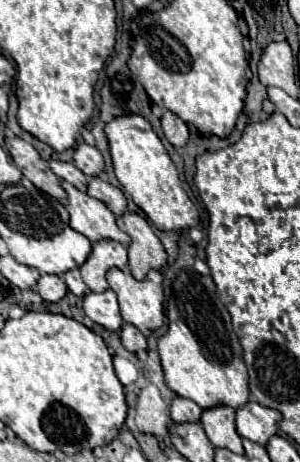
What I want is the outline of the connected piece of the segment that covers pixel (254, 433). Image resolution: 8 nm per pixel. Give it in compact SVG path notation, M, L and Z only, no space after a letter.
M249 400L243 408L235 410L235 426L239 436L245 436L261 446L265 446L267 440L279 432L279 420L281 414L277 410L265 408L255 400Z

